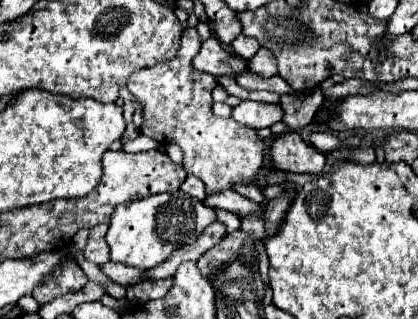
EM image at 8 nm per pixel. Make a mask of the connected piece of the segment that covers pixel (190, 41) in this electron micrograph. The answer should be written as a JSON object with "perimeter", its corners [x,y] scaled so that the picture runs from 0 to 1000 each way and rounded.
{"perimeter":[[[464,88],[435,100],[431,157],[402,194],[378,194],[340,213],[306,245],[306,282],[344,332],[344,389],[335,414],[368,433],[388,458],[426,451],[440,470],[440,527],[493,577],[493,602],[545,596],[555,571],[608,571],[627,539],[632,439],[608,401],[569,389],[555,370],[522,370],[507,357],[507,276],[517,251],[507,232],[469,226],[459,182],[478,157],[478,119]]]}

